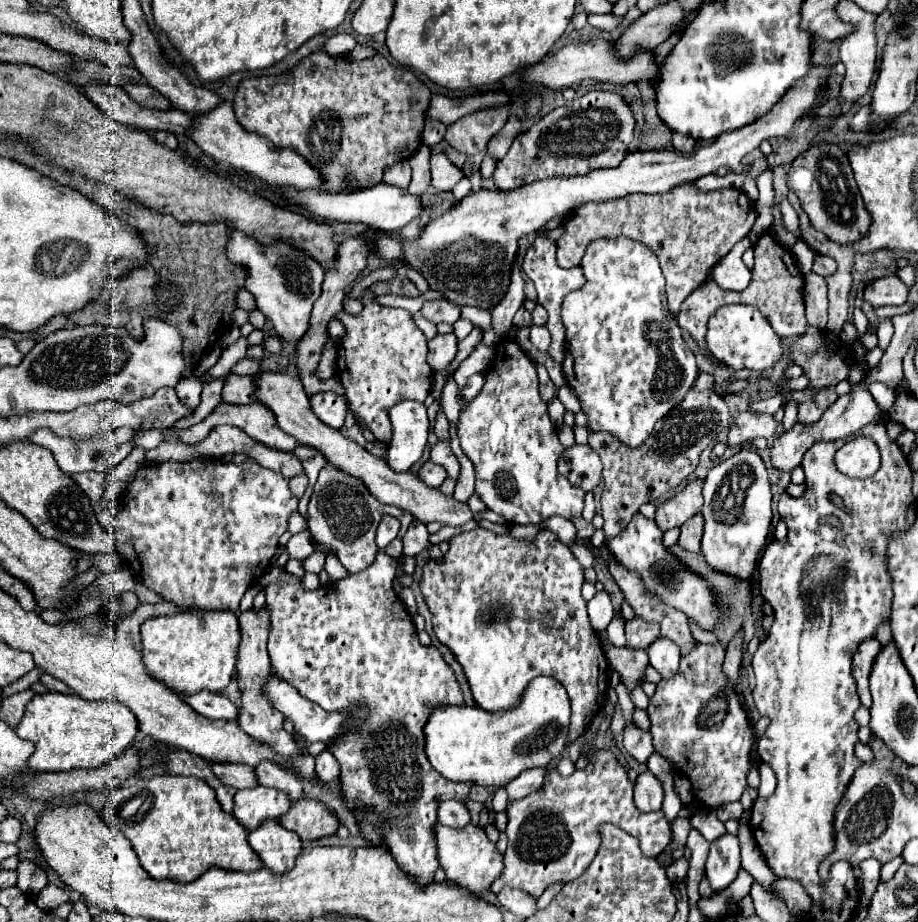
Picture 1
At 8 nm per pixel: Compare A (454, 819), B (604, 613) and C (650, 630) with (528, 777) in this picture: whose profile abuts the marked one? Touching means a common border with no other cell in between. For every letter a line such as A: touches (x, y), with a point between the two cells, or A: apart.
A: apart
B: apart
C: apart

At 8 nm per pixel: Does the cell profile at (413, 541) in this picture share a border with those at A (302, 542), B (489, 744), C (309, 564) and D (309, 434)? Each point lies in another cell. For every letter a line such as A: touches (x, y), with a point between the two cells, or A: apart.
A: apart
B: apart
C: apart
D: touches (420, 521)

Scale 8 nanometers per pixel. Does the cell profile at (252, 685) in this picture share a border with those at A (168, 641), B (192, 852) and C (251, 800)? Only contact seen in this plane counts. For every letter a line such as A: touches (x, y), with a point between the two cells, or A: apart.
A: touches (238, 646)
B: apart
C: apart

